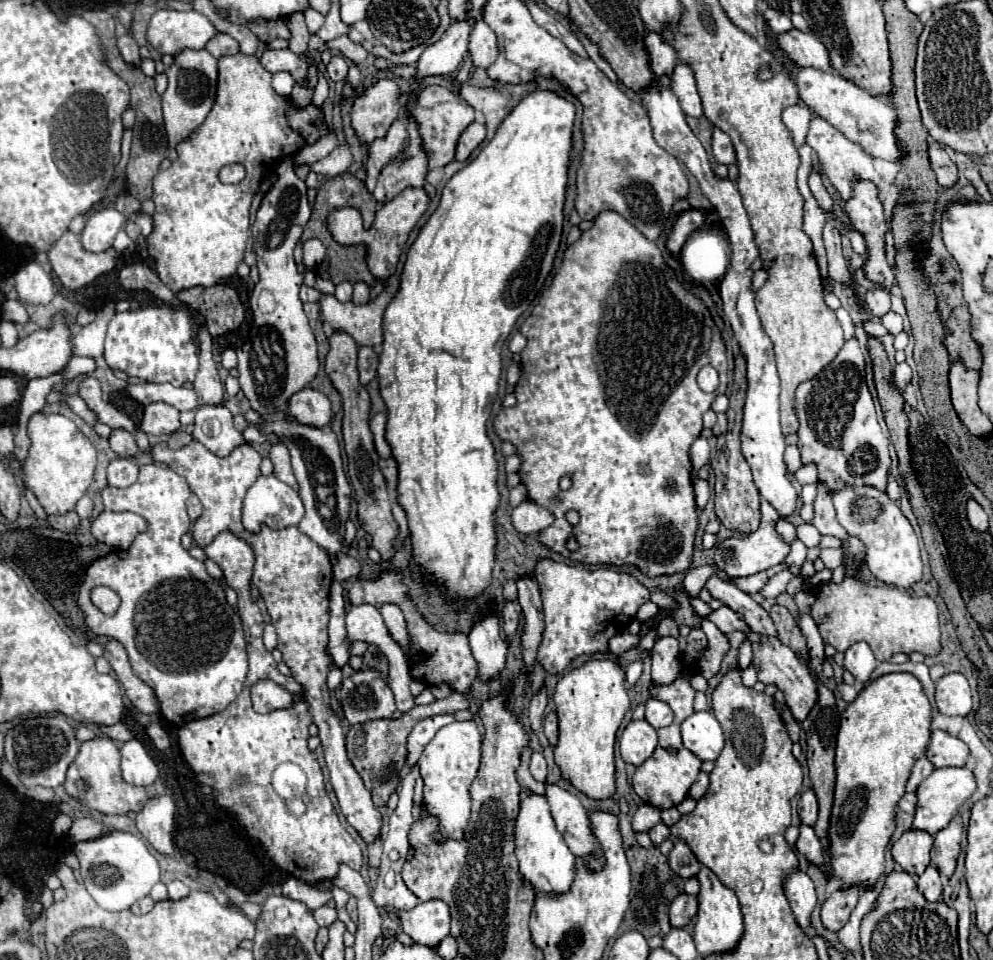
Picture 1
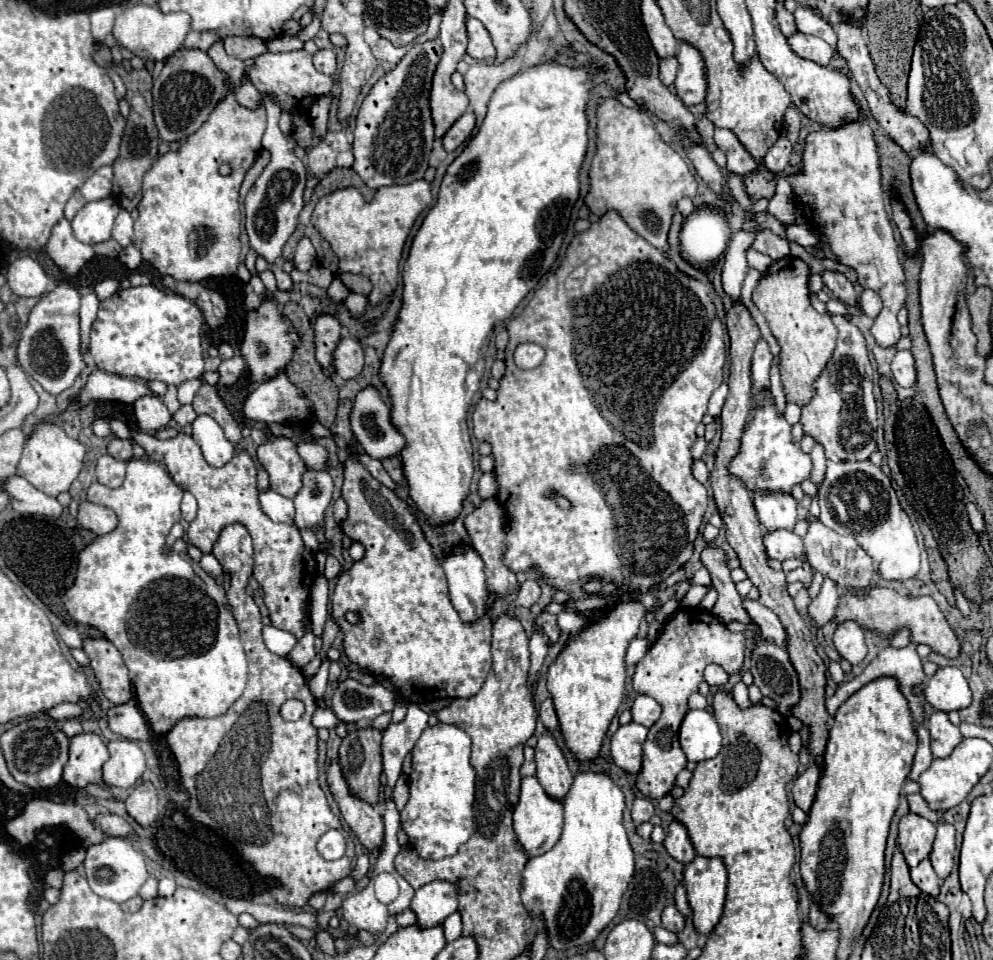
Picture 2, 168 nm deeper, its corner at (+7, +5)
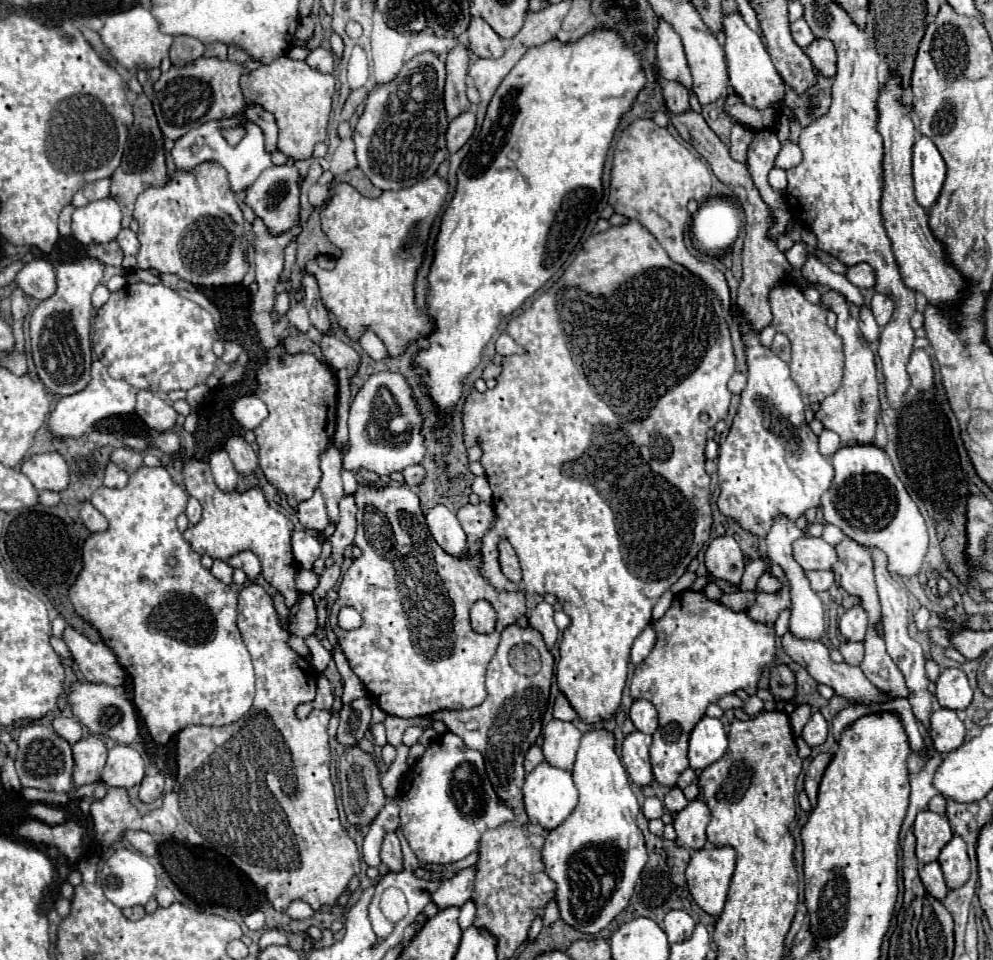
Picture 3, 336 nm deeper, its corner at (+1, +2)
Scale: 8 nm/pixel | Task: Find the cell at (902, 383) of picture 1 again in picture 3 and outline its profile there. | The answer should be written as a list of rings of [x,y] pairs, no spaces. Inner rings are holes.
[[[914,349],[914,355],[910,357],[908,363],[910,379],[916,389],[930,389],[934,385],[934,369],[932,369],[932,359],[926,349]]]

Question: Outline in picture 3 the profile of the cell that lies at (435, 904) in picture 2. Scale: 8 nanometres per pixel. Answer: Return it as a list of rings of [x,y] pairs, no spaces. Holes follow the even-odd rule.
[[[476,867],[460,869],[452,879],[446,879],[442,883],[442,887],[438,887],[432,901],[440,909],[446,909],[446,907],[452,907],[452,905],[462,907],[474,891],[474,879],[476,879]]]

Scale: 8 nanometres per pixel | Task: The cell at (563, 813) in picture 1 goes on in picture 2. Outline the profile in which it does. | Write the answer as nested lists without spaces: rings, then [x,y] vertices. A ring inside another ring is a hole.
[[[546,732],[538,738],[536,744],[536,778],[542,784],[544,792],[554,798],[554,800],[564,800],[564,796],[568,794],[568,788],[572,786],[572,774],[566,766],[564,754],[558,748],[556,740]]]

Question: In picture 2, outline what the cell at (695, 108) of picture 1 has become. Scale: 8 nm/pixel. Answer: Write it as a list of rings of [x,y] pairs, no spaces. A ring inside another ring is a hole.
[[[680,44],[676,54],[678,58],[678,74],[674,80],[676,96],[686,104],[694,106],[704,102],[706,98],[706,70],[700,52],[690,44]]]

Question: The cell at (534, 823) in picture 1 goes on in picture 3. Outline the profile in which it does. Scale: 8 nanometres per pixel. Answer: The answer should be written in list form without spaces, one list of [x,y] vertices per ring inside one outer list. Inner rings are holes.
[[[542,761],[540,765],[534,767],[534,771],[526,775],[522,793],[524,793],[524,805],[526,805],[526,813],[530,815],[530,821],[542,823],[542,827],[546,827],[548,831],[556,829],[570,815],[570,811],[574,811],[578,803],[578,791],[574,787],[572,773],[550,765],[548,761]]]

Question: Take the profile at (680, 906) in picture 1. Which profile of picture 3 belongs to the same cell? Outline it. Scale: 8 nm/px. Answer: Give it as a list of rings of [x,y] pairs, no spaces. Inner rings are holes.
[[[670,911],[664,917],[664,931],[670,943],[690,939],[690,935],[694,933],[694,927],[696,927],[696,921],[686,911]]]

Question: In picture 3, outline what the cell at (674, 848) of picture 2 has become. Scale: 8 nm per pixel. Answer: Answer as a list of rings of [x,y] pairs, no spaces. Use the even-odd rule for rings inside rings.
[[[694,799],[680,813],[676,813],[674,829],[676,843],[686,849],[702,849],[706,845],[706,825],[710,821],[710,807],[706,801]]]

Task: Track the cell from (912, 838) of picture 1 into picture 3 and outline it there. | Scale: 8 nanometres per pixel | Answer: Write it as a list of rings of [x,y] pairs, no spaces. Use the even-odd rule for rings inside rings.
[[[926,809],[920,811],[914,821],[914,835],[918,839],[916,845],[918,861],[924,865],[938,859],[942,847],[952,839],[954,833],[948,825],[948,819],[944,819],[944,815]]]

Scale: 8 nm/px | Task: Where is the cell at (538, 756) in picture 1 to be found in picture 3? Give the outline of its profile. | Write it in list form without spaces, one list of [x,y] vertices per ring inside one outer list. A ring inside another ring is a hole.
[[[532,745],[532,747],[528,749],[526,757],[524,757],[524,769],[526,769],[526,773],[530,773],[530,771],[532,771],[542,759],[544,759],[544,755],[542,755],[541,747],[538,747],[538,745]]]

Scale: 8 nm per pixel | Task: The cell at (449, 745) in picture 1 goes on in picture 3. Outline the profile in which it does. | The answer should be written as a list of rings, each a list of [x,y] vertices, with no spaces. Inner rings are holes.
[[[454,733],[432,741],[422,759],[408,771],[394,803],[400,807],[400,829],[412,851],[420,861],[434,865],[450,865],[468,857],[480,847],[484,831],[516,819],[512,807],[496,799],[482,753],[466,747]]]

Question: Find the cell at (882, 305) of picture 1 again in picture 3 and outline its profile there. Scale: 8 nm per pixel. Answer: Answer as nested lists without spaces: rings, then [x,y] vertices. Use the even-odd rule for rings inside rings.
[[[876,293],[874,299],[872,299],[872,305],[870,305],[876,321],[880,327],[884,327],[890,317],[892,317],[892,311],[894,311],[894,301],[888,297],[888,295],[882,295],[882,293]]]

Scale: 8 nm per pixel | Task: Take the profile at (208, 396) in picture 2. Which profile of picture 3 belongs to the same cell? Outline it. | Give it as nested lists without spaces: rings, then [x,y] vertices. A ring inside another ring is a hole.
[[[230,437],[226,451],[240,475],[254,475],[258,469],[258,455],[252,451],[250,443],[242,437]]]

